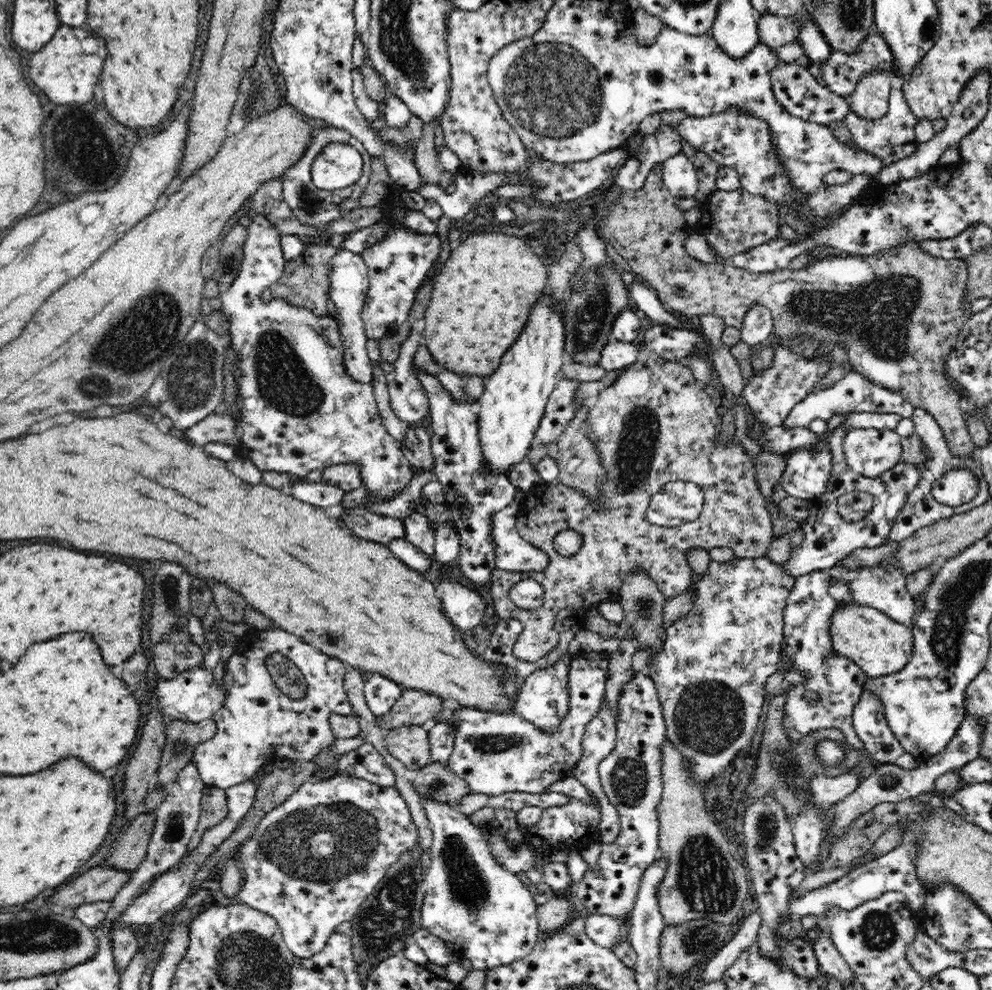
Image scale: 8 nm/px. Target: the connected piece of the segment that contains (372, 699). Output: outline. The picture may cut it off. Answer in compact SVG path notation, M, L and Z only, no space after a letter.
M374 673L364 682L363 691L368 707L374 716L379 717L390 712L402 694L402 685Z

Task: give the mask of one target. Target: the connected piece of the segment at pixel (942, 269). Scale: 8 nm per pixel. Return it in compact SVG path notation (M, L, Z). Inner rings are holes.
M663 164L654 166L645 183L638 190L621 190L620 196L597 220L600 236L610 242L627 259L636 276L645 279L668 310L687 317L714 314L725 320L726 326L739 329L748 309L755 304L770 309L774 319L773 332L786 338L810 334L825 343L842 343L852 371L860 372L866 380L881 388L898 392L915 408L930 413L941 427L947 446L958 458L973 456L976 444L972 441L957 390L947 379L947 361L956 344L962 326L970 318L971 309L966 290L969 279L964 259L946 259L928 254L919 242L909 242L882 254L881 257L862 257L842 254L829 260L819 260L802 270L789 267L776 272L754 274L734 266L731 261L703 263L690 256L683 247L688 234L683 212L674 202L677 197L666 188L662 178Z

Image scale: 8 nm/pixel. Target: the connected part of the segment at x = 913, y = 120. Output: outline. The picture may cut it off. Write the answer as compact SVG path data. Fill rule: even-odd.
M895 75L890 80L890 103L888 112L878 120L868 120L868 118L860 118L858 114L854 114L850 109L844 117L846 127L852 133L855 144L863 151L868 151L873 155L881 158L885 165L896 163L902 158L908 158L915 152L919 142L916 138L915 126L918 123L916 115L912 113L901 90L904 79Z

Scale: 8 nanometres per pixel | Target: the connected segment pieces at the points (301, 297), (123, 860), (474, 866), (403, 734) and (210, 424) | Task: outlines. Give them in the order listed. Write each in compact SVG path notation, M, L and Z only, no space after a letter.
M320 243L317 247L308 245L296 259L287 262L280 277L263 290L262 300L268 302L272 299L286 299L289 303L310 309L319 317L329 316L326 302L329 299L329 262L332 255L332 250L321 249Z
M141 811L117 839L106 864L121 872L134 873L138 870L147 856L148 844L154 834L154 824L156 824L155 811L151 813Z
M424 800L421 802L425 812L427 814L429 828L432 830L432 846L430 846L430 858L428 861L428 868L424 876L424 890L425 897L422 904L421 926L427 930L428 933L433 934L435 937L441 938L454 952L460 957L468 958L468 962L471 962L472 969L474 970L486 970L494 968L494 966L504 966L512 964L518 960L522 960L530 951L534 948L540 939L542 930L538 926L537 918L537 905L534 903L534 897L524 884L518 879L518 875L513 874L512 871L508 871L497 859L497 856L493 855L493 850L490 847L488 834L485 834L485 829L477 827L470 819L469 815L465 815L461 811L457 811L453 806L448 804L439 804L436 801Z
M408 724L386 732L384 748L411 771L418 771L430 760L428 731L422 725Z
M223 411L209 414L200 423L178 434L190 444L200 448L212 441L226 444L234 449L240 445L240 431L237 431L236 419Z

